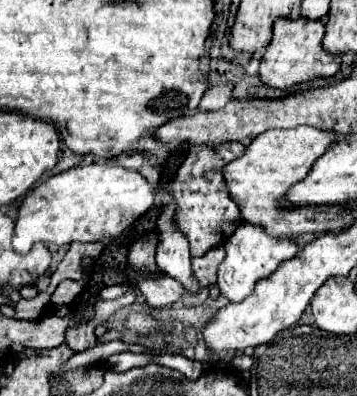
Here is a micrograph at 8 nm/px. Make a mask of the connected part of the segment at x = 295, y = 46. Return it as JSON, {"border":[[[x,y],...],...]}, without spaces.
{"border":[[[277,18],[277,22],[273,22],[273,40],[261,58],[261,66],[259,66],[261,82],[267,88],[287,90],[301,82],[335,76],[341,64],[341,56],[333,56],[323,50],[321,46],[323,32],[325,32],[323,22],[309,22],[305,18],[297,18],[297,20]]]}

